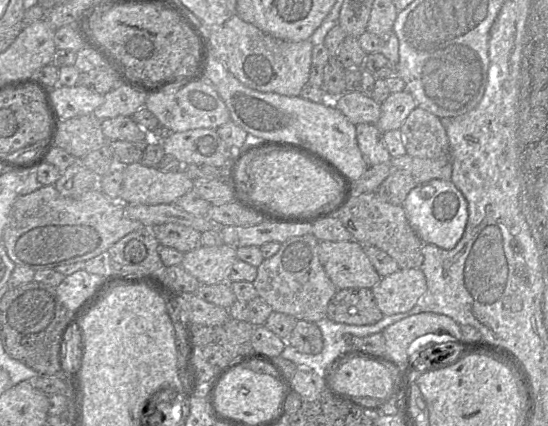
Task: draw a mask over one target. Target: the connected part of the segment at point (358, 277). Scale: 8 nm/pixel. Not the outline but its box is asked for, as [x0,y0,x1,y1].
[318,241,382,289]

